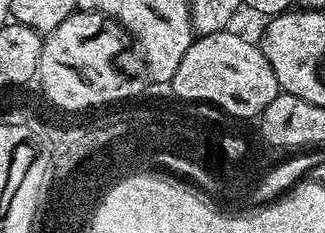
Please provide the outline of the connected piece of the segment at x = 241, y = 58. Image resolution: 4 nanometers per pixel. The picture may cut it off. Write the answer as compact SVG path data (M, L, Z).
M228 28L216 34L196 37L185 56L181 56L181 64L177 64L169 90L190 102L209 102L235 118L255 120L265 108L269 108L269 104L273 104L281 91L277 76L273 76L273 68L269 68L269 60L265 60L262 49L235 32Z

